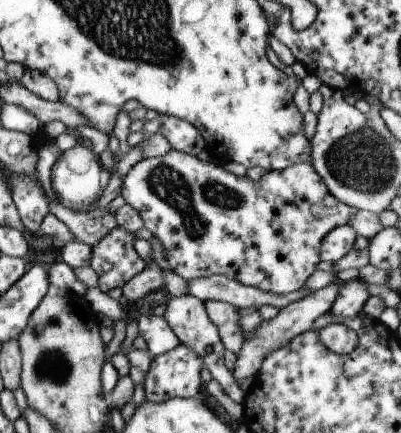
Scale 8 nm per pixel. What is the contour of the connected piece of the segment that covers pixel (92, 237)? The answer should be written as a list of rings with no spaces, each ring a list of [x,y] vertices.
[[[47,201],[46,212],[53,213],[64,222],[71,234],[75,236],[75,241],[91,246],[97,244],[101,238],[105,238],[109,231],[117,226],[116,212],[111,212],[108,206],[75,212],[65,208],[59,201]]]

